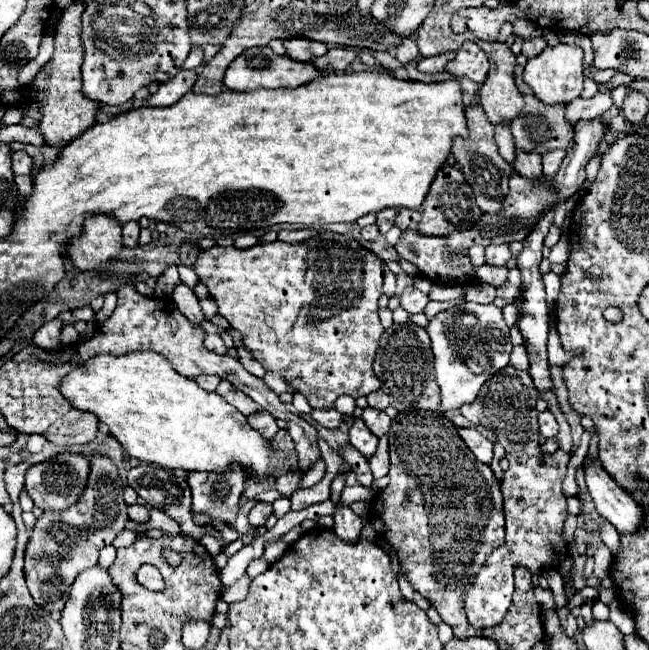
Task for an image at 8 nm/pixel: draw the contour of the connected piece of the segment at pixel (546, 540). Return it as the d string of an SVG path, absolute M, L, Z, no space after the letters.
M506 366L484 384L474 404L464 404L460 408L470 422L486 426L496 434L496 440L504 446L506 460L510 462L500 484L504 496L506 542L486 558L482 570L476 574L472 590L466 596L466 614L474 628L490 628L504 620L512 602L515 590L513 574L518 564L526 566L532 574L540 574L544 570L558 570L560 564L570 558L568 542L564 538L564 520L568 510L566 496L562 492L570 454L564 450L556 450L554 454L542 452L538 442L536 400L538 394L530 374L526 370Z

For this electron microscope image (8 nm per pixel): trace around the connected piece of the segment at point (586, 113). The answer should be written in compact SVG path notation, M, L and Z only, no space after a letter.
M604 90L592 96L590 100L584 100L584 98L572 100L572 104L568 106L566 118L570 124L576 124L578 120L594 120L594 118L600 118L610 106L612 106L612 90Z

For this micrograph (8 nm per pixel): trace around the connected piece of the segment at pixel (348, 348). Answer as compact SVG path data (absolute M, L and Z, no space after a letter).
M322 232L306 242L300 242L300 244L286 244L286 242L276 240L272 244L258 244L258 246L252 246L246 250L240 250L234 246L228 246L228 248L212 246L212 248L202 250L198 254L198 258L194 262L194 272L198 274L200 282L208 286L210 296L218 304L218 314L222 314L230 322L230 326L242 334L244 348L264 366L266 372L280 374L296 392L302 392L306 396L306 400L310 402L312 408L332 408L336 398L342 394L348 394L352 398L360 398L360 396L366 396L366 394L380 388L380 380L376 378L376 374L372 370L372 362L374 362L374 356L378 350L380 336L384 332L380 318L378 318L378 300L382 296L382 284L384 284L382 268L384 266L386 266L386 262L380 256L362 248L354 238L348 238L348 236L342 236L336 232Z

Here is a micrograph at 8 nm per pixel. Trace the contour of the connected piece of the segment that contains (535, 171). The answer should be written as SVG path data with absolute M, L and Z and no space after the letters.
M516 150L516 160L514 160L516 172L528 180L542 180L542 158L532 152L520 152Z

